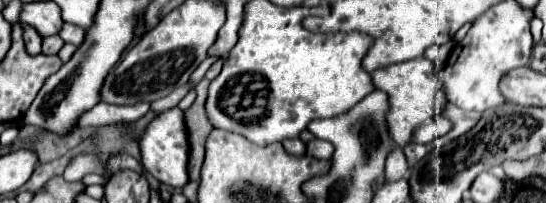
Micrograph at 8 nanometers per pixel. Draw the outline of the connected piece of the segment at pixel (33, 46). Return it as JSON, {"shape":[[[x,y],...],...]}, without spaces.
{"shape":[[[21,23],[21,27],[23,27],[23,41],[25,41],[27,51],[31,55],[41,53],[41,35],[33,27],[29,27],[27,23]]]}

